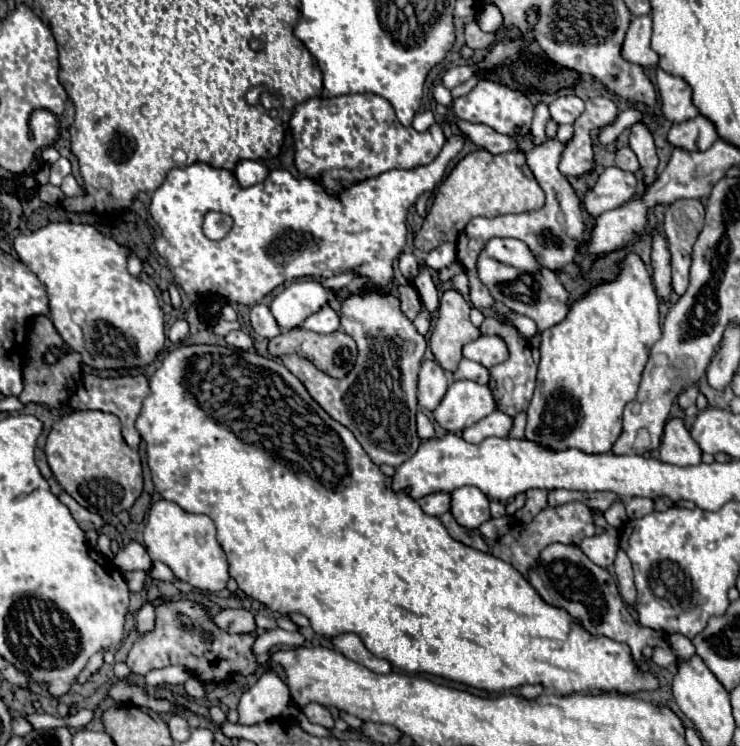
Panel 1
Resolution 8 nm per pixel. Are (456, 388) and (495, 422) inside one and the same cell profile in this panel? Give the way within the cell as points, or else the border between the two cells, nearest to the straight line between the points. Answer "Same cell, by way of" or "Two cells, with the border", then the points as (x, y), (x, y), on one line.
Two cells, with the border (460, 433), (465, 428), (476, 424), (485, 416), (497, 410)

